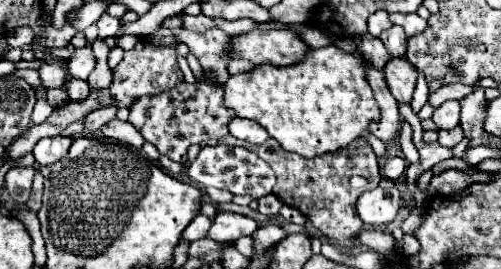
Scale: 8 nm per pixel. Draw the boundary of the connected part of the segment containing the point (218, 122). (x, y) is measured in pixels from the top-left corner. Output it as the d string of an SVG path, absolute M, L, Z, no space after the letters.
M181 82L179 86L157 94L143 96L131 106L129 122L141 132L141 136L155 144L163 156L175 162L187 162L187 148L191 144L205 144L211 138L227 136L227 124L235 118L235 112L223 104L223 86L213 82Z

